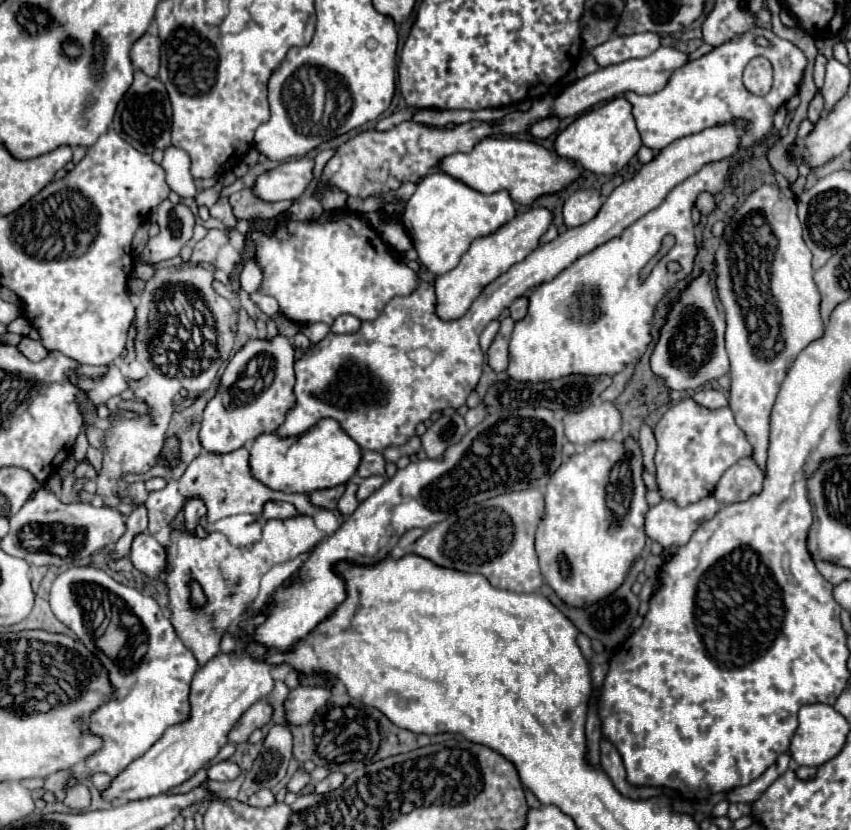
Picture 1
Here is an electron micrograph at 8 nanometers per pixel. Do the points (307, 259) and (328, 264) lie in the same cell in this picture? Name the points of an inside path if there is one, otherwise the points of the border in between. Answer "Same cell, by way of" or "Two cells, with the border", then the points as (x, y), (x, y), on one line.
Same cell, by way of (317, 263)

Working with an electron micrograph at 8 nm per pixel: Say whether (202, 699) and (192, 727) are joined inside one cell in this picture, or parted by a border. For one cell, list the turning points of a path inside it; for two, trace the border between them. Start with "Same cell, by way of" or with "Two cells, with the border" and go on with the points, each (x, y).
Same cell, by way of (199, 713)

